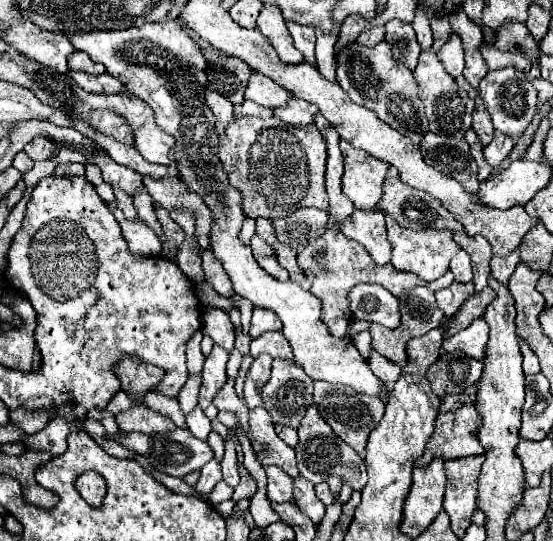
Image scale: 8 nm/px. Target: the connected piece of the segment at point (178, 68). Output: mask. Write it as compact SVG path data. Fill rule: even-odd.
M156 22L142 24L138 28L126 30L96 30L68 36L76 50L86 52L94 62L102 62L106 72L114 78L120 78L128 92L142 98L152 110L156 124L174 138L172 160L178 162L180 180L186 182L188 190L198 194L204 204L210 208L214 222L210 230L210 248L216 258L220 258L222 266L228 270L232 278L234 290L248 298L252 304L260 308L268 308L276 312L284 324L282 334L288 338L294 360L304 368L304 372L312 380L324 380L330 384L350 386L356 392L364 392L370 396L380 396L380 382L368 362L362 360L356 346L350 338L334 338L328 334L326 324L320 320L320 300L312 296L308 290L300 288L296 282L280 282L270 278L256 264L250 246L240 242L238 232L244 220L242 212L242 194L230 186L228 172L224 170L218 158L218 132L214 126L212 112L204 104L204 92L208 84L206 68L208 62L202 56L200 48L192 42L188 32L172 22Z

